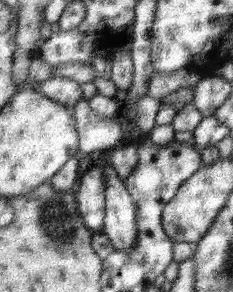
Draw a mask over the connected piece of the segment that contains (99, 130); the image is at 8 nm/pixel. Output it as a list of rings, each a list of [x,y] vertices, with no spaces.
[[[84,98],[72,108],[72,116],[78,132],[78,151],[82,153],[88,154],[96,150],[111,151],[121,144],[131,144],[126,140],[128,131],[122,129],[119,117],[101,117],[90,109]]]

